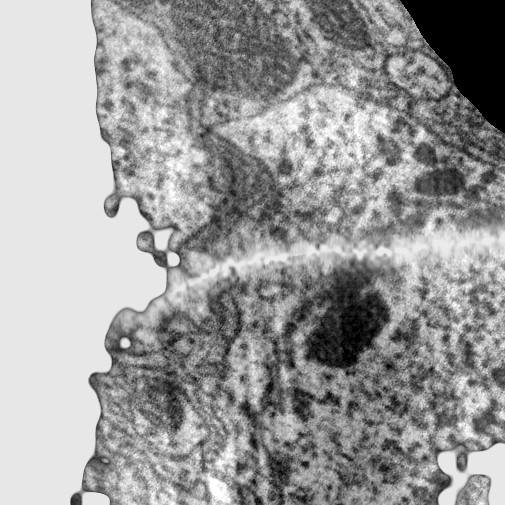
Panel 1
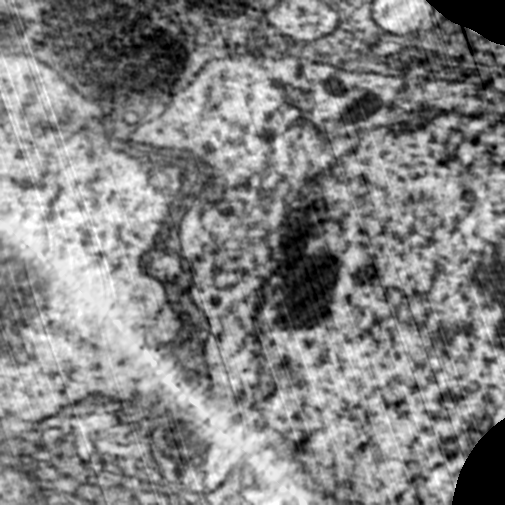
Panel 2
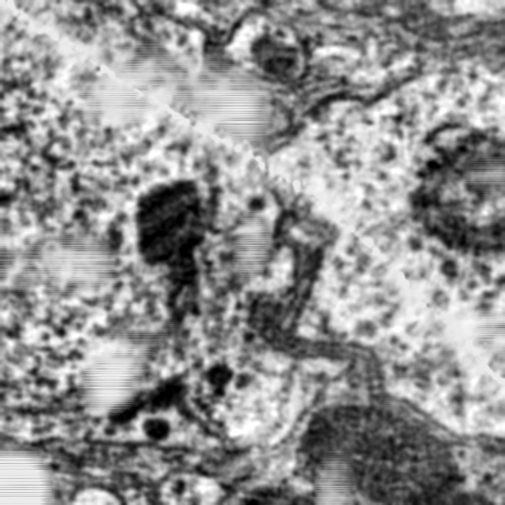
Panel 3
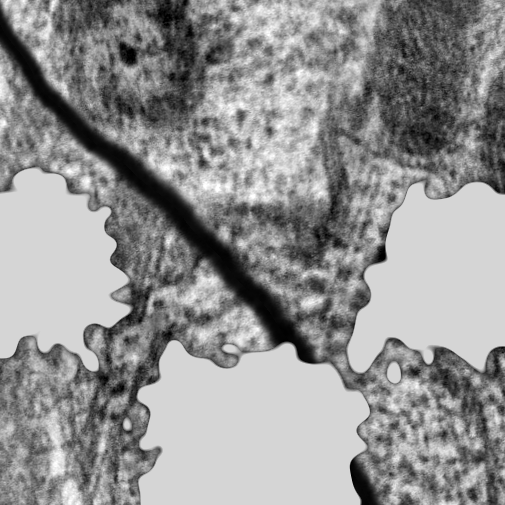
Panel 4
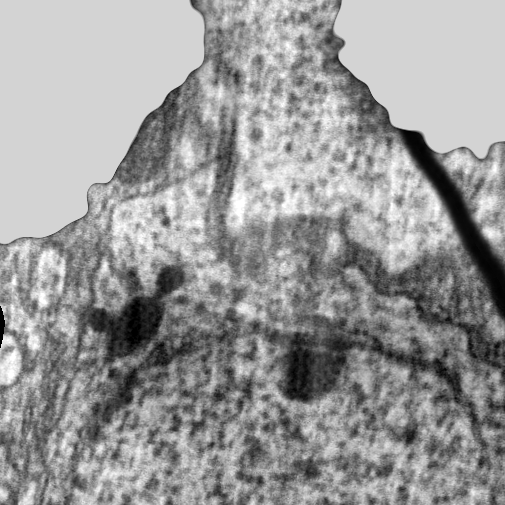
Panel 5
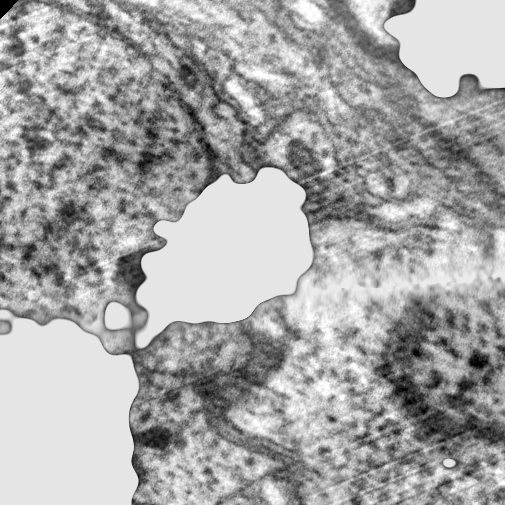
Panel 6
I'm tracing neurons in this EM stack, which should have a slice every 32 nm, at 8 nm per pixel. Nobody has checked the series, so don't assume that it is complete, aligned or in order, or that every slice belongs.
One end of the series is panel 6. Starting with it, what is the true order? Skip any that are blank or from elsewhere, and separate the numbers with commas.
6, 5, 4, 3, 2, 1

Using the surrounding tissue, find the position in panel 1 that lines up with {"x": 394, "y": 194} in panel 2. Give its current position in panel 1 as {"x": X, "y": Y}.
{"x": 459, "y": 268}

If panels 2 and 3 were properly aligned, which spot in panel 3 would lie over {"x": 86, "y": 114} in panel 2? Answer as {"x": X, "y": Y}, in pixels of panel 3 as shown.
{"x": 401, "y": 380}

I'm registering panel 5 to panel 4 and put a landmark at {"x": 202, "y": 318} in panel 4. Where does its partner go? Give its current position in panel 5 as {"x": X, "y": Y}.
{"x": 406, "y": 356}

